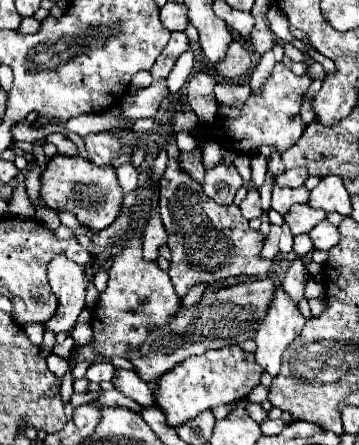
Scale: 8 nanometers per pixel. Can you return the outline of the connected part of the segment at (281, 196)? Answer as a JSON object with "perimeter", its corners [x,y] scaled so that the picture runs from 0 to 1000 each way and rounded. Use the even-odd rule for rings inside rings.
{"perimeter":[[[760,404],[760,449],[755,449],[755,467],[772,472],[777,481],[799,481],[811,458],[838,458],[861,449],[861,427],[844,422],[772,422],[772,409]]]}

